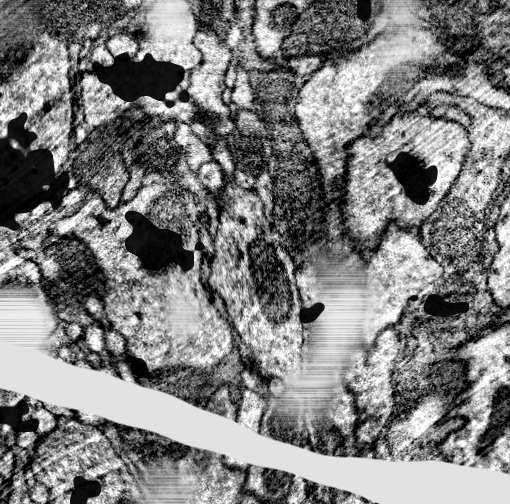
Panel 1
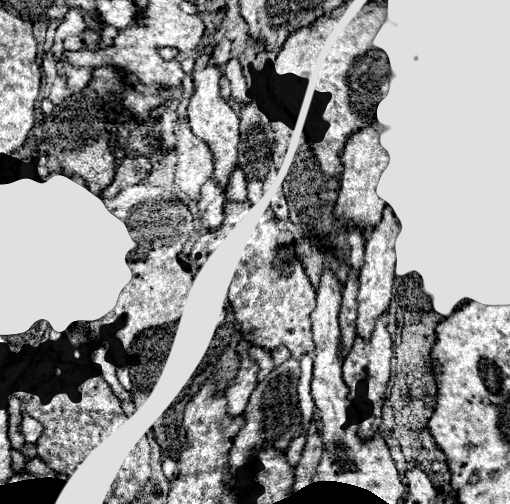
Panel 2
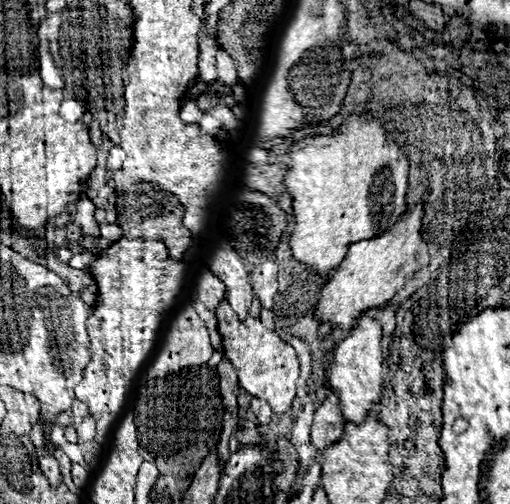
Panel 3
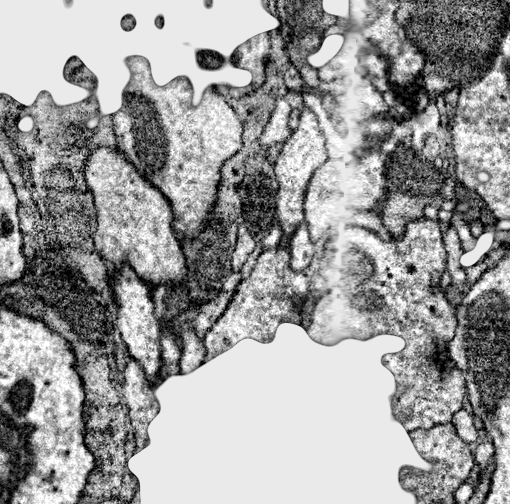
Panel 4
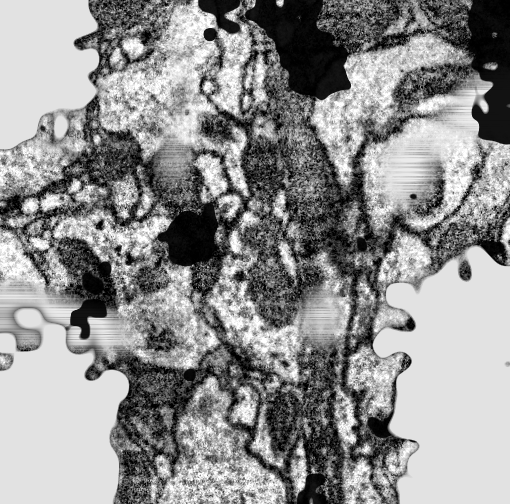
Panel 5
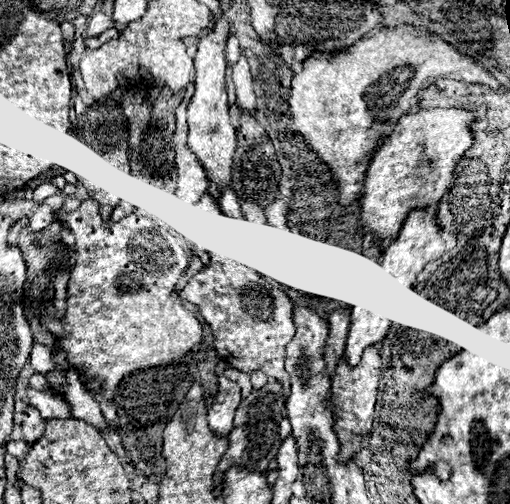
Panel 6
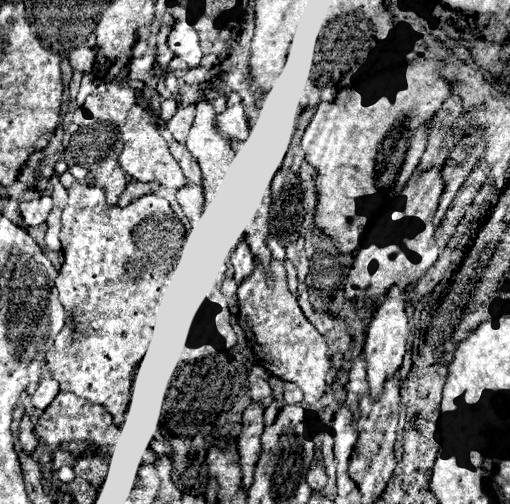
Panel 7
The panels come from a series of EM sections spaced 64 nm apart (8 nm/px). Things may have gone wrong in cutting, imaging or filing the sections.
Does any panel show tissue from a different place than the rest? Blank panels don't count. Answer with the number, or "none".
none

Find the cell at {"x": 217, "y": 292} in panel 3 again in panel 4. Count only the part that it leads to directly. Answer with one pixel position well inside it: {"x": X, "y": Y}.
{"x": 300, "y": 249}

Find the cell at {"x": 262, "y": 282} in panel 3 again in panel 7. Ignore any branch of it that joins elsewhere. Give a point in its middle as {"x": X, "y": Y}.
{"x": 295, "y": 254}

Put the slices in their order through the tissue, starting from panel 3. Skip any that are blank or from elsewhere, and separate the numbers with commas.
3, 7, 4, 2, 6, 1, 5

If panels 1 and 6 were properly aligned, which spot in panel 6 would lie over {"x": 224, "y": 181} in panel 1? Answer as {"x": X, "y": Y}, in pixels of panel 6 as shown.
{"x": 226, "y": 210}

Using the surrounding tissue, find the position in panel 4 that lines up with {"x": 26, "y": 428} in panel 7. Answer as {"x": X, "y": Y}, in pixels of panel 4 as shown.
{"x": 483, "y": 463}

